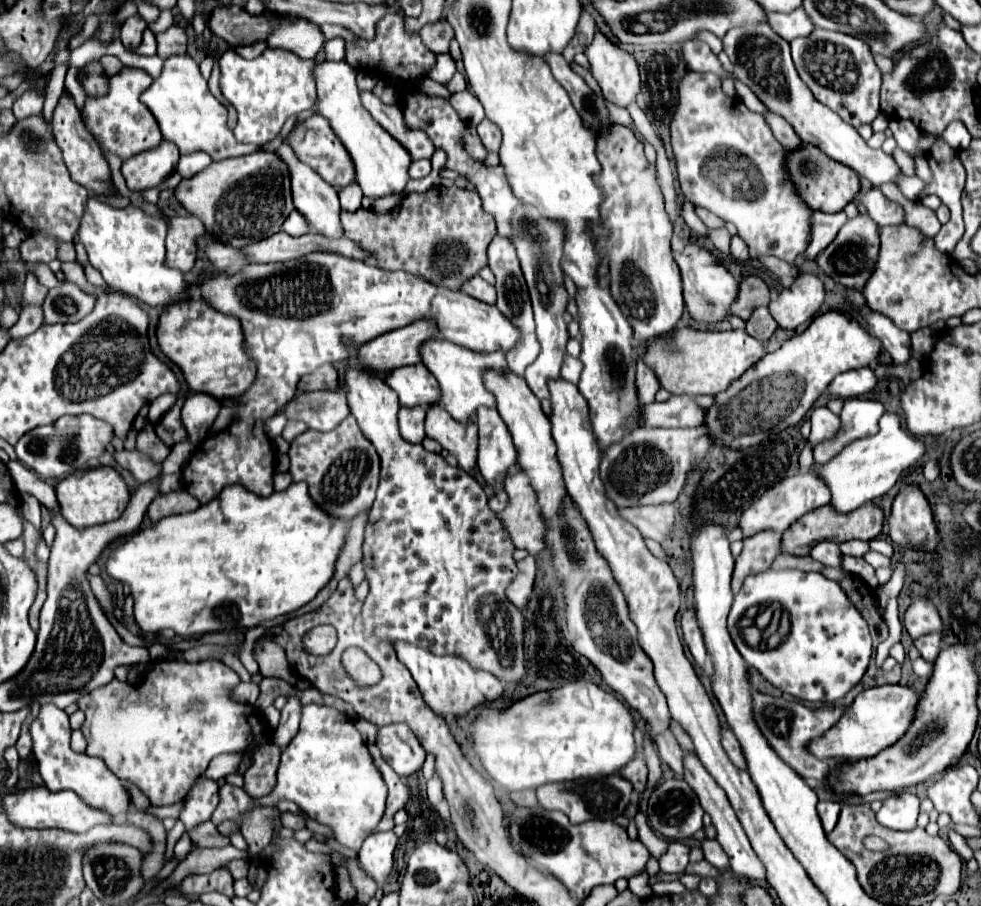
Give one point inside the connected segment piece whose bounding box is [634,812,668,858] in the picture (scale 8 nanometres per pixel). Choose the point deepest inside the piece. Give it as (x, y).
(657, 846)

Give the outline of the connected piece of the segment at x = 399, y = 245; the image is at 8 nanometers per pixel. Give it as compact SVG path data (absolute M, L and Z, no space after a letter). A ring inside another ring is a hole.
M430 188L424 194L410 194L402 200L402 208L398 216L392 214L374 214L372 210L356 210L356 212L344 212L340 214L342 226L344 226L344 236L360 242L360 246L368 252L374 254L376 264L384 270L406 270L408 274L414 276L422 276L432 284L438 286L446 286L452 290L458 290L466 280L470 280L472 276L478 274L478 270L482 266L488 264L488 256L486 256L486 248L492 242L492 238L496 236L496 222L492 218L492 214L488 214L482 208L480 196L476 192L458 192L454 194L454 200L446 200L442 196L442 192L438 188ZM444 242L454 242L460 250L464 250L462 258L446 258L450 250L454 248L446 248L444 250L444 258L438 258L438 246Z

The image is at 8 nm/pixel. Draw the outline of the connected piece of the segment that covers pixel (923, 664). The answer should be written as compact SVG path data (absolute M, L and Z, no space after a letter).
M924 658L912 660L912 668L914 668L914 674L920 678L928 678L932 674L932 664L928 664Z

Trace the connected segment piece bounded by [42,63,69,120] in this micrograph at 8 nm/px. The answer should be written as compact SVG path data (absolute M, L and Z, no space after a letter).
M61 64L56 66L50 74L48 74L48 88L46 88L46 100L44 100L44 110L42 110L42 116L46 120L52 118L52 112L60 100L60 96L64 94L64 82L66 72L68 70L68 64Z

